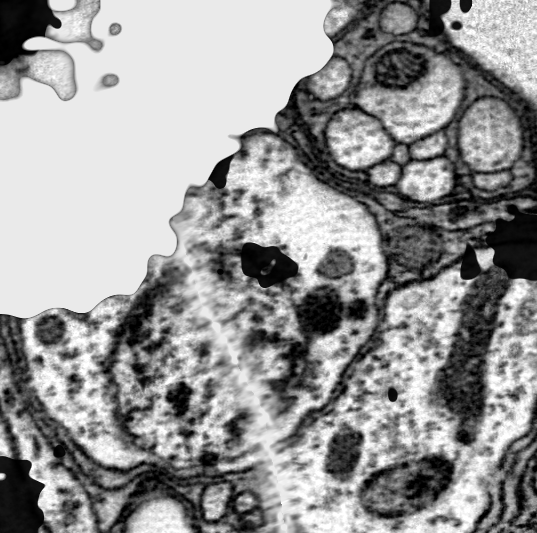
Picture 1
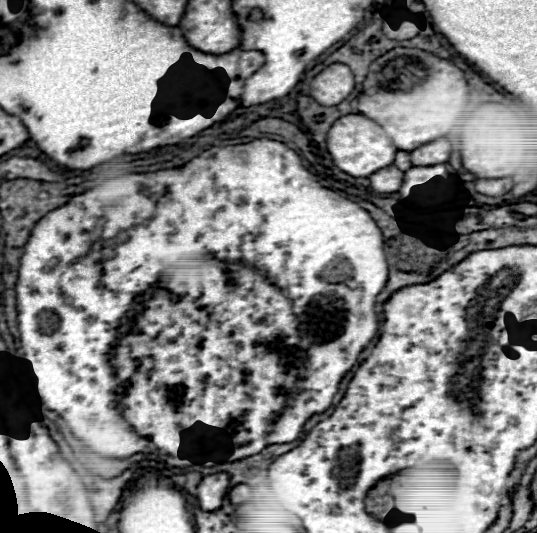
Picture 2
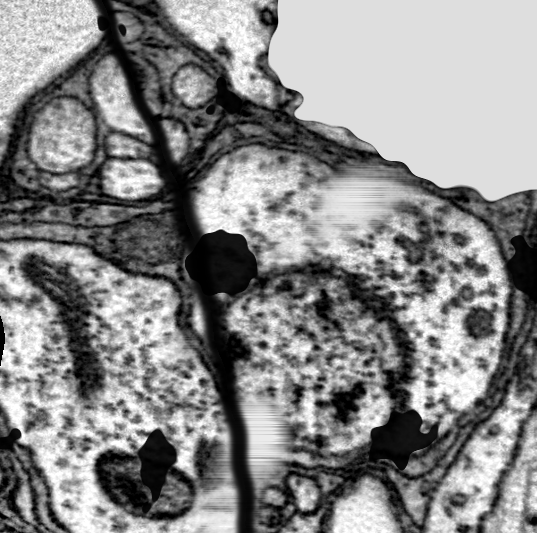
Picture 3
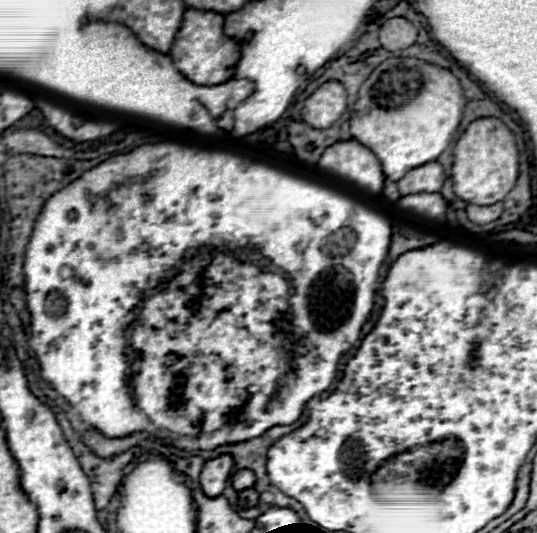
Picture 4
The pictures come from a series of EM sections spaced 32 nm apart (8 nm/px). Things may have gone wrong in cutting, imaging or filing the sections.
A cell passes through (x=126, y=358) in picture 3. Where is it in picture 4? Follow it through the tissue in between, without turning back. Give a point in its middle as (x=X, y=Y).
(x=480, y=340)

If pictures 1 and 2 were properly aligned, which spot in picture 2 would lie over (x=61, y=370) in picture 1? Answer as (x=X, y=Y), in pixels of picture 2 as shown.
(x=58, y=363)

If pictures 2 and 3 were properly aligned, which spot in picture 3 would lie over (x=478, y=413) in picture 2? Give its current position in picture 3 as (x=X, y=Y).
(x=76, y=408)

